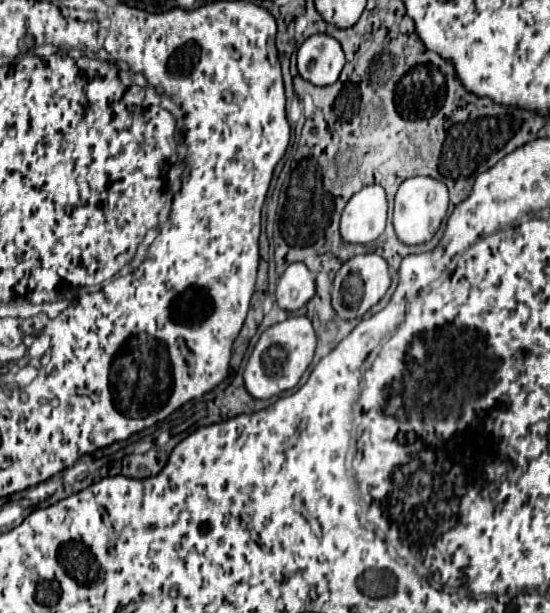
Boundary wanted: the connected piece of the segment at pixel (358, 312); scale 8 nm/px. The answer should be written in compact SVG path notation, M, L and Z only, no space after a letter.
M366 254L366 256L356 256L342 264L338 270L334 284L332 284L332 308L342 320L356 320L362 318L378 300L386 294L390 288L390 274L388 274L388 264L382 256L378 254Z

